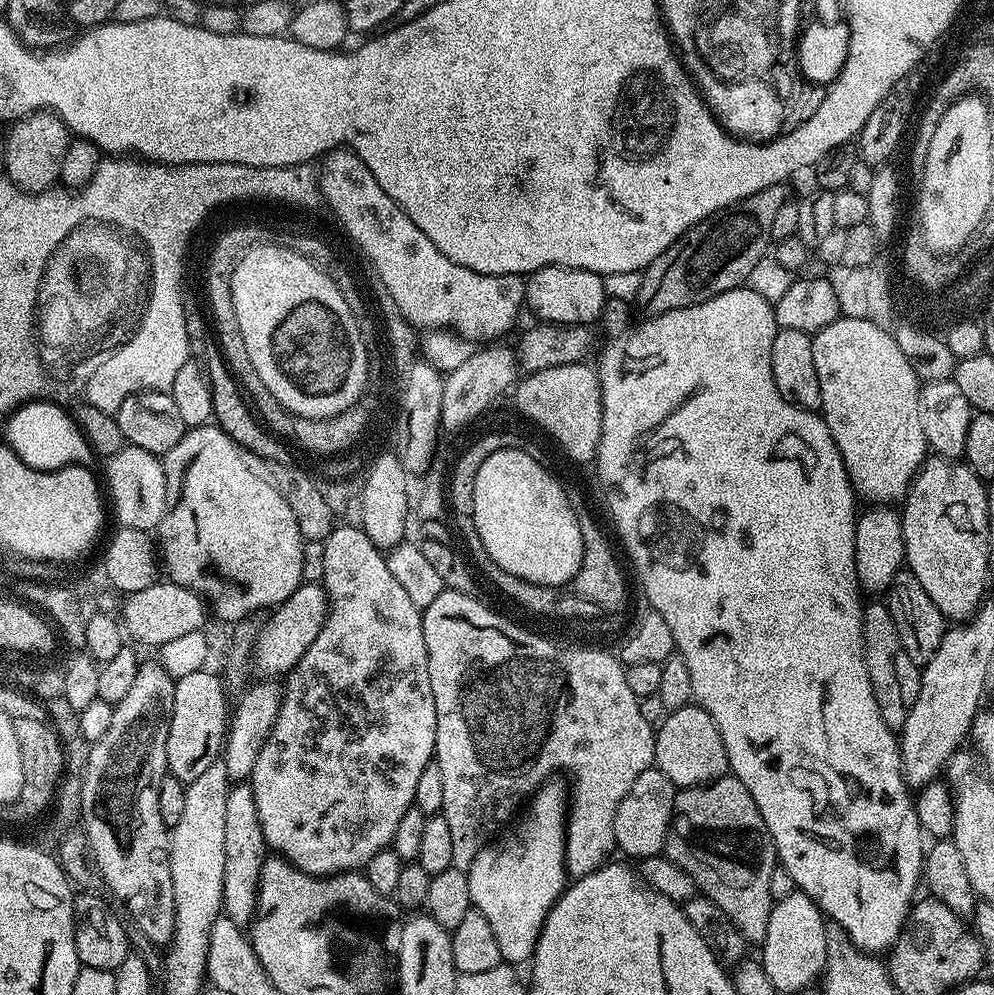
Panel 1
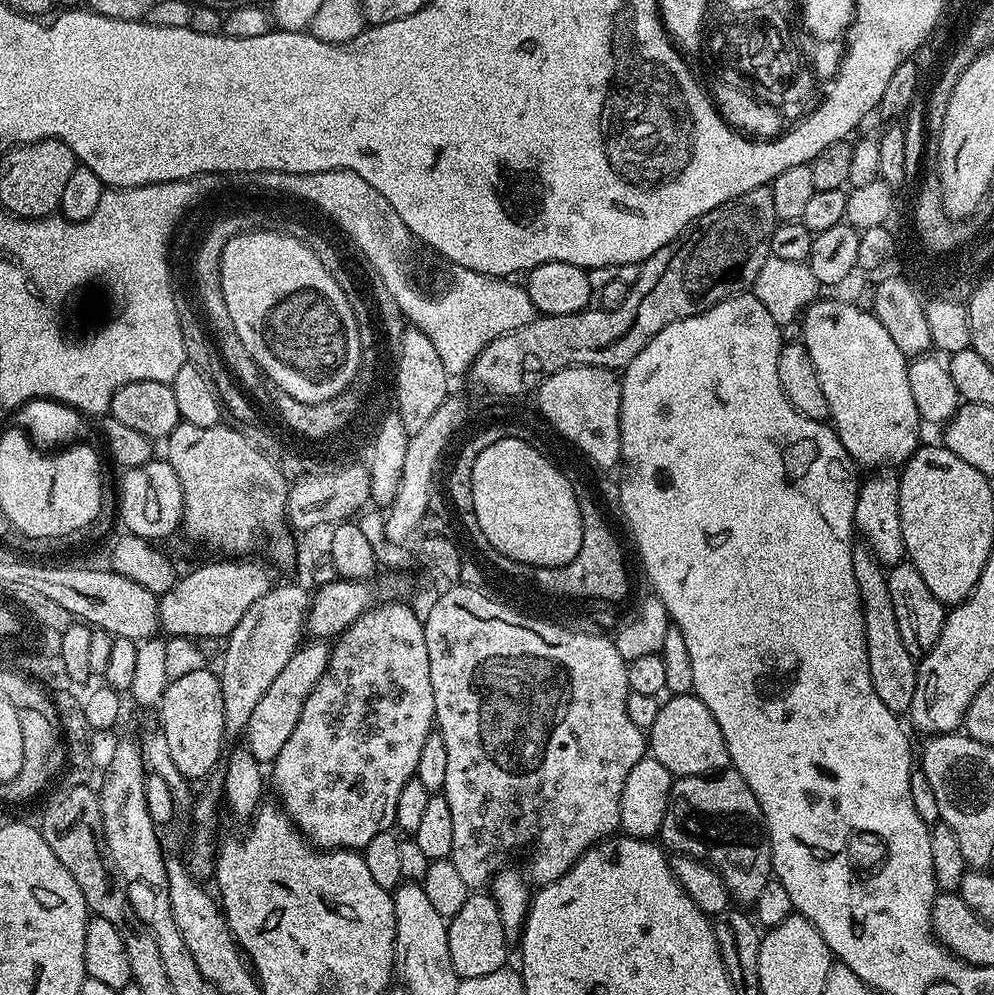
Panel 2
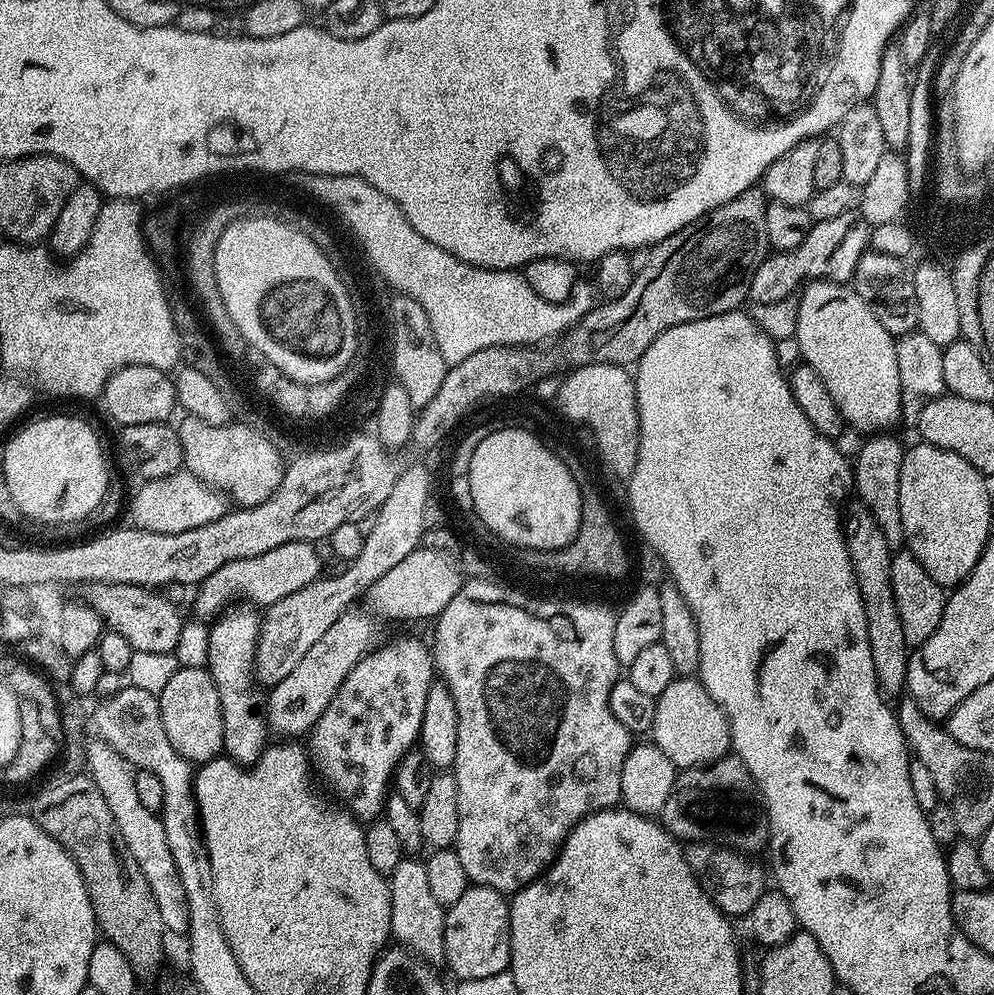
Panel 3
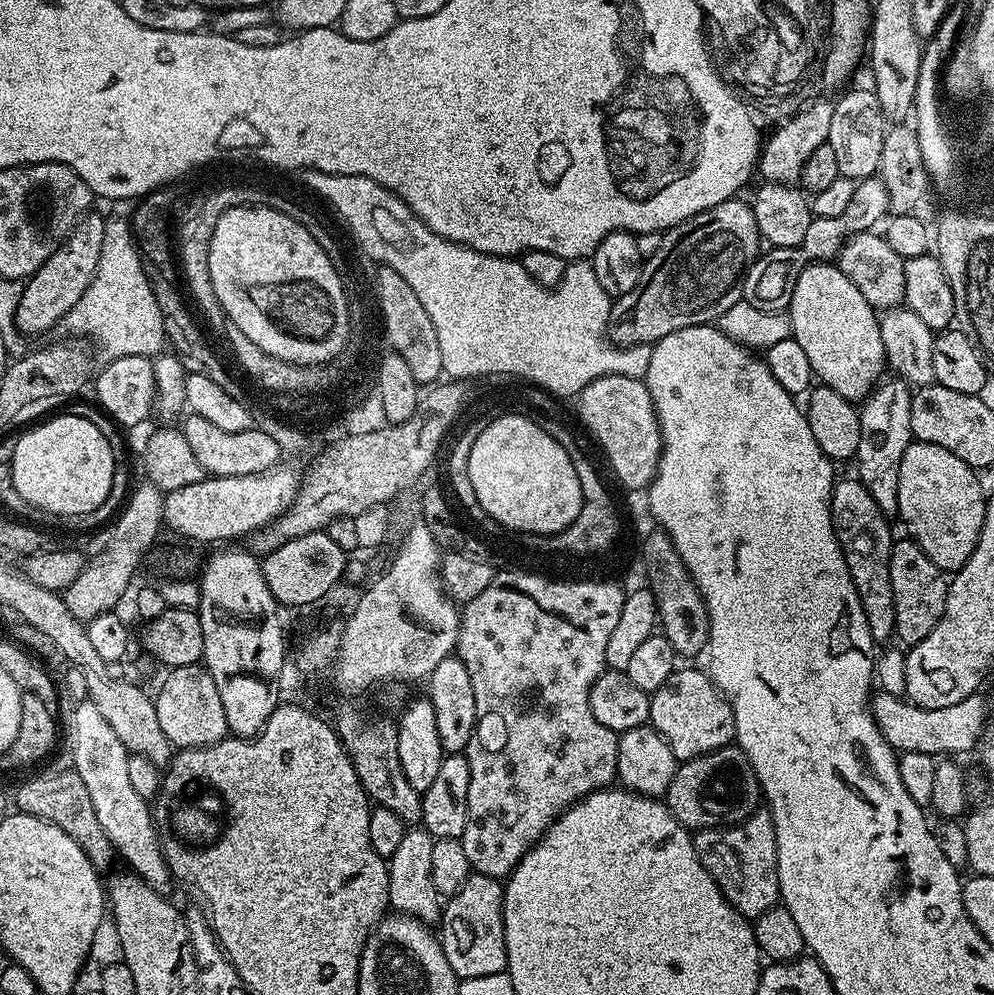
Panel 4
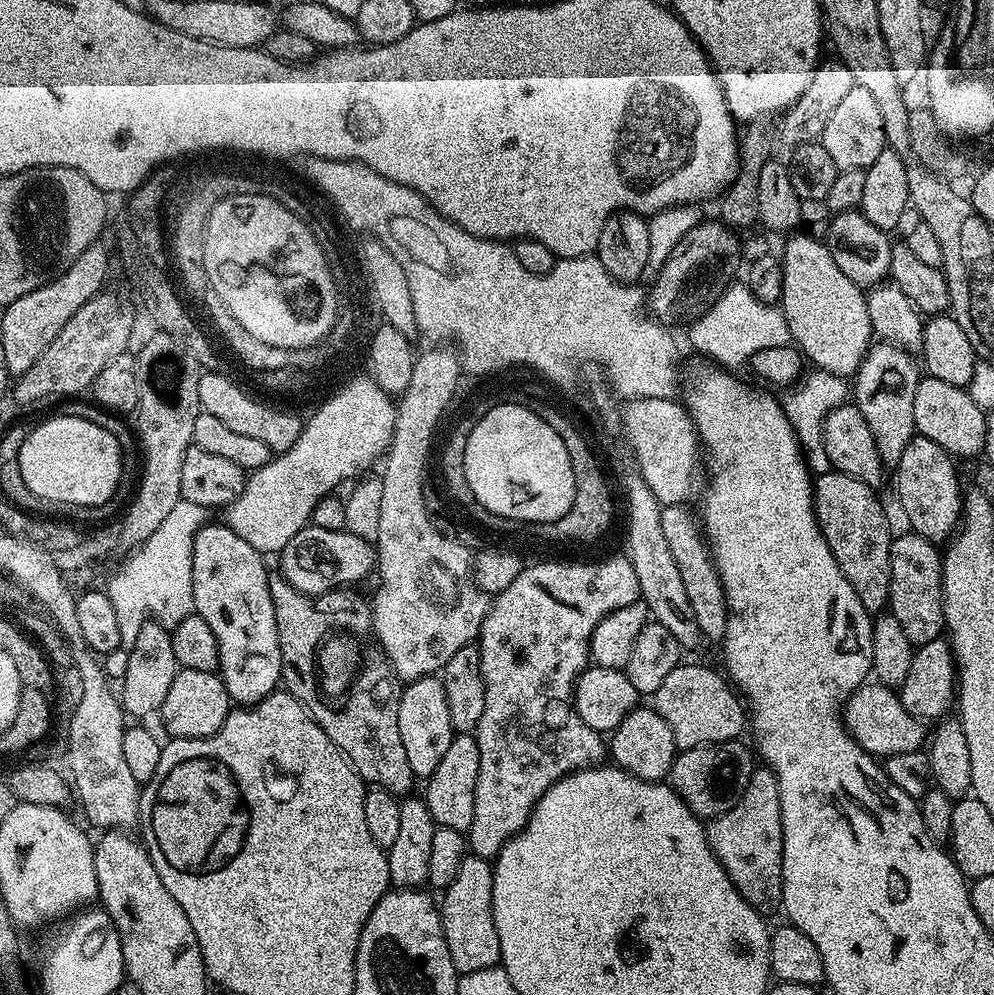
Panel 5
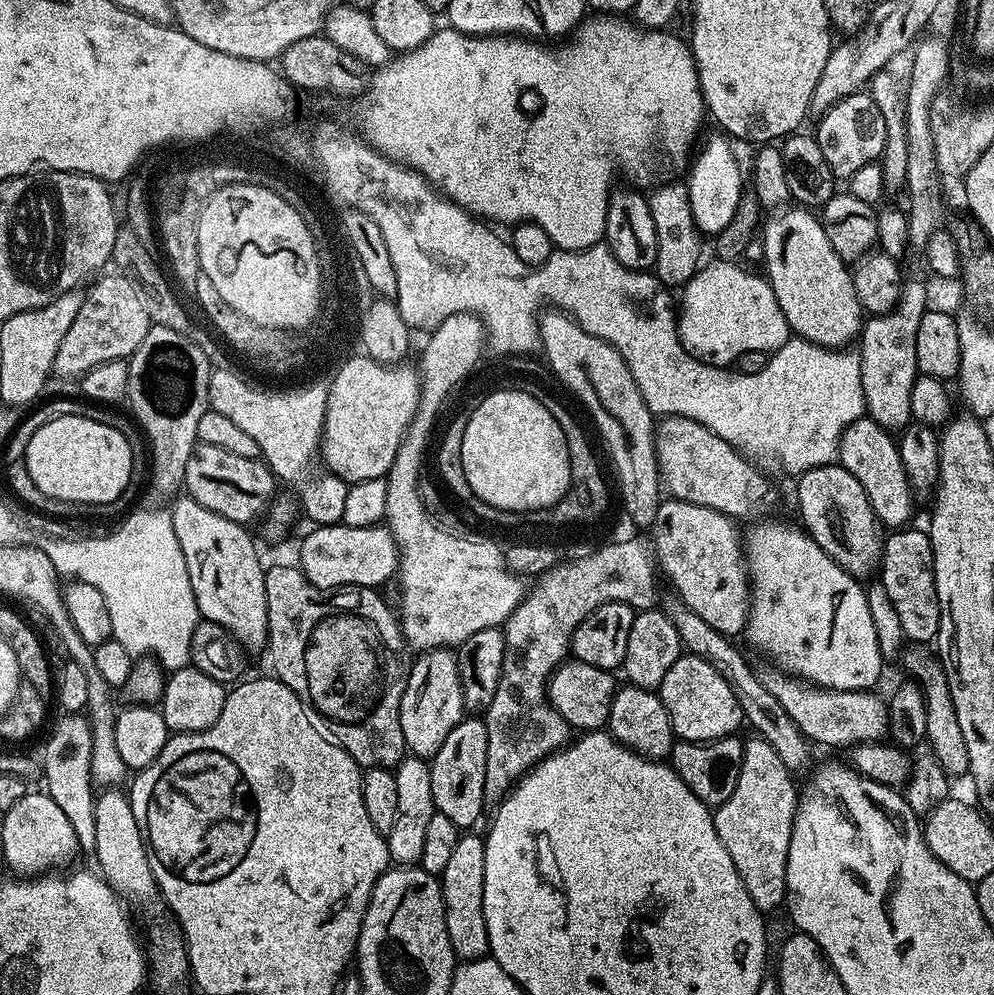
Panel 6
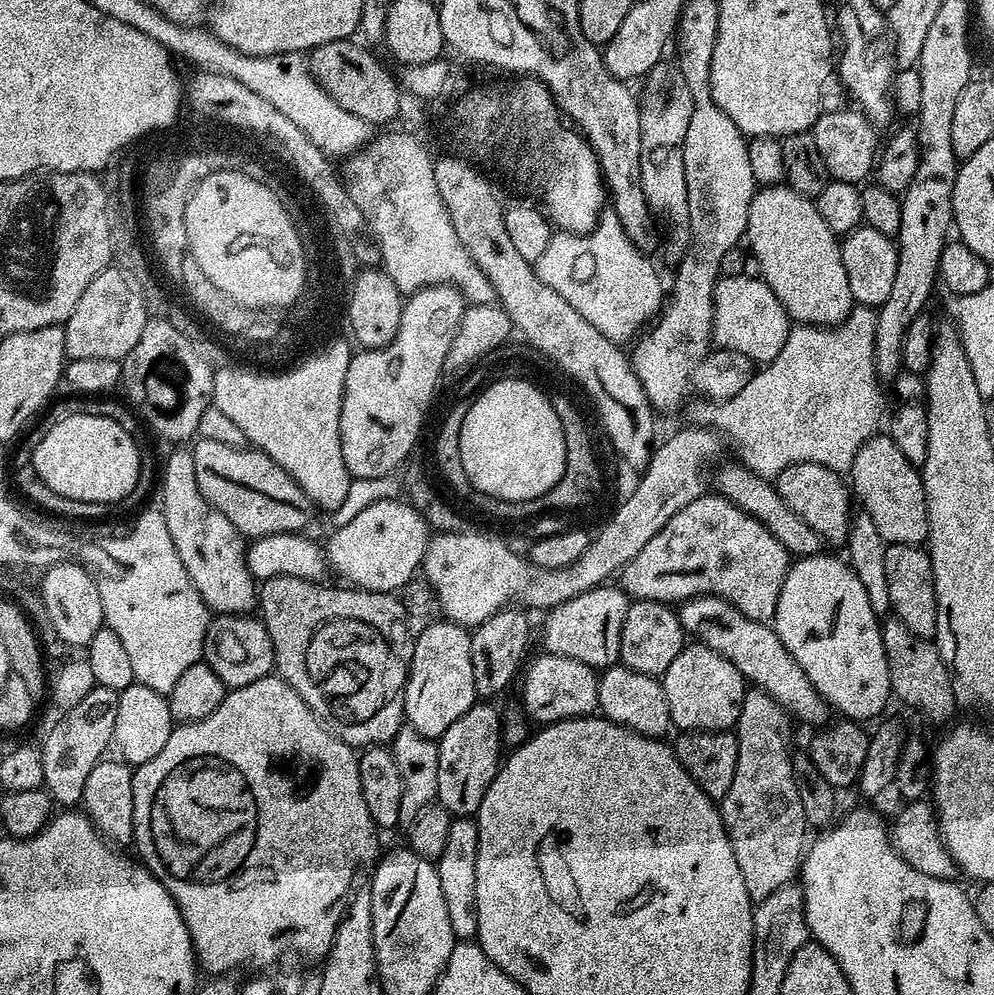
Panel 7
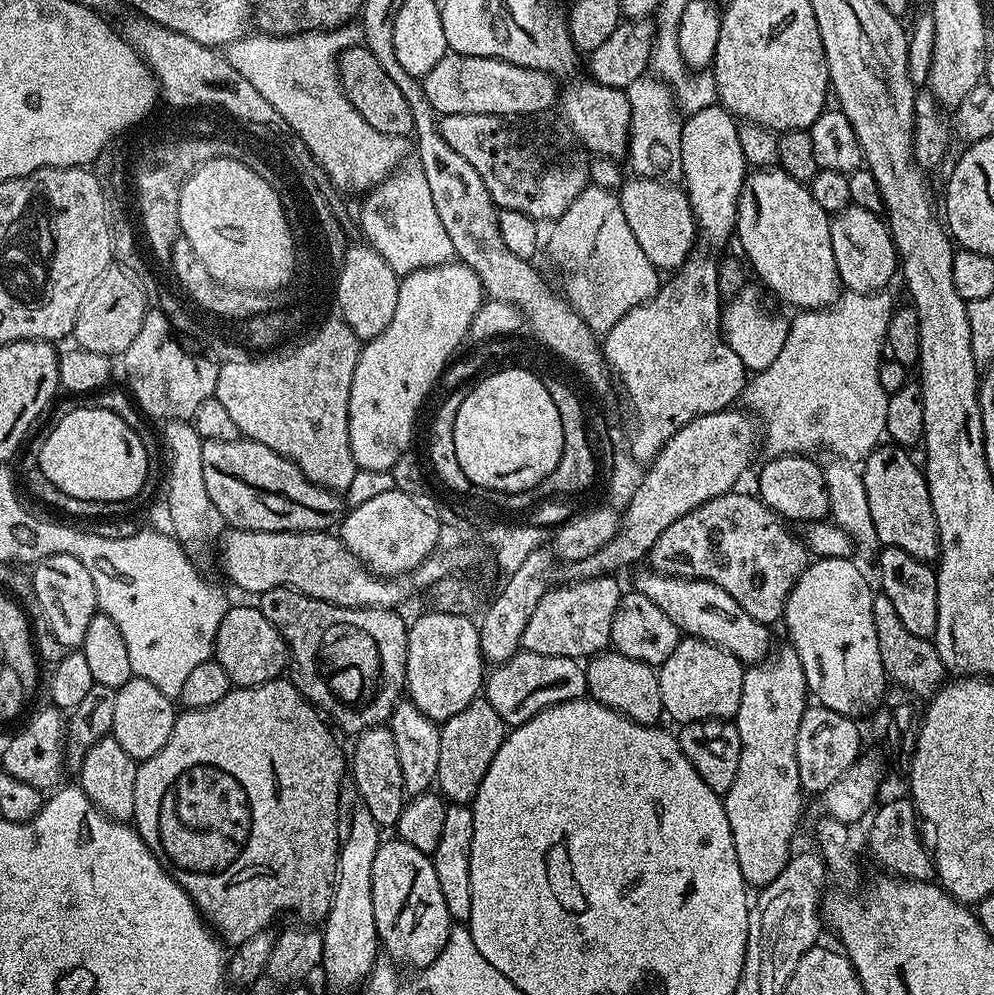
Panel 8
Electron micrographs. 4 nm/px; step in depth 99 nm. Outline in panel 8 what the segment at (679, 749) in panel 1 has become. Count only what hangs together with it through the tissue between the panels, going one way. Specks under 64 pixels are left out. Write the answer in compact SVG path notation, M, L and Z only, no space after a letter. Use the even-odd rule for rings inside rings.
M682 638L674 654L670 654L670 658L666 658L666 662L659 665L658 671L662 690L662 706L667 719L676 720L675 722L681 725L699 720L726 720L735 717L742 698L742 678L746 668L738 658L734 658L726 650L708 644L704 640Z

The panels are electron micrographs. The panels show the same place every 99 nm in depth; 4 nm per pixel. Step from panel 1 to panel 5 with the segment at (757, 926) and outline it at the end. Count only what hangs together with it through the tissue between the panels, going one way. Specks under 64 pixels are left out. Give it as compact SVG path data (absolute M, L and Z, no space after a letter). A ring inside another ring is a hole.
M734 739L677 751L668 772L667 783L672 785L672 789L695 816L705 821L713 820L716 816L726 814L726 810L734 807L744 796L746 782L750 782L754 771L754 763L750 748L748 753L747 746L740 743L739 739Z

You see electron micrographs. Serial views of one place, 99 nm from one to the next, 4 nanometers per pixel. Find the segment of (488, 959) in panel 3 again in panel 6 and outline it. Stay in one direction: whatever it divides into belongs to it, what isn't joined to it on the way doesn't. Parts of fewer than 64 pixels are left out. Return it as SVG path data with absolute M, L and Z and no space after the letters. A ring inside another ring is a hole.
M472 830L465 831L458 838L458 846L454 846L446 870L438 879L442 898L444 899L444 917L446 918L446 934L450 934L450 946L454 950L457 961L483 960L489 955L490 938L486 934L486 914L482 914L482 882L486 879L486 850L484 836Z

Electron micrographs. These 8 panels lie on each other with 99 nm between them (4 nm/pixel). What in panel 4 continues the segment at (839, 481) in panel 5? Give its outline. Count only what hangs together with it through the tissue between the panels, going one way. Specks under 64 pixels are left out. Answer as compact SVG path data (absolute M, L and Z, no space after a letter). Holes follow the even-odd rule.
M858 478L837 479L832 486L832 525L840 543L854 590L858 590L858 602L862 602L862 614L866 614L866 626L870 626L873 641L892 640L896 634L894 622L894 586L890 586L890 554L894 543L889 517L874 502L870 490L862 486Z

